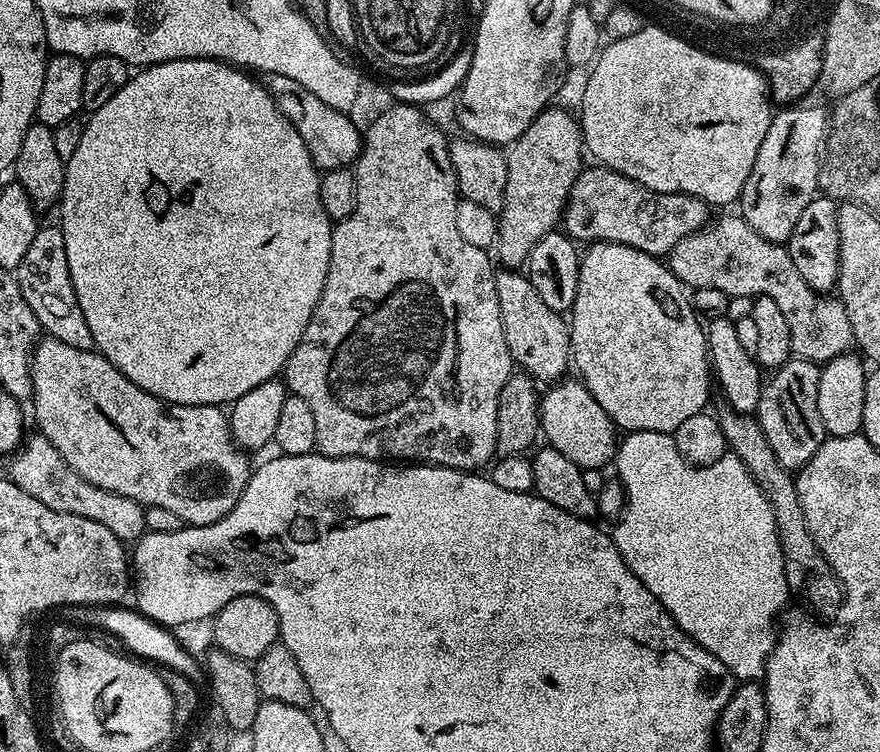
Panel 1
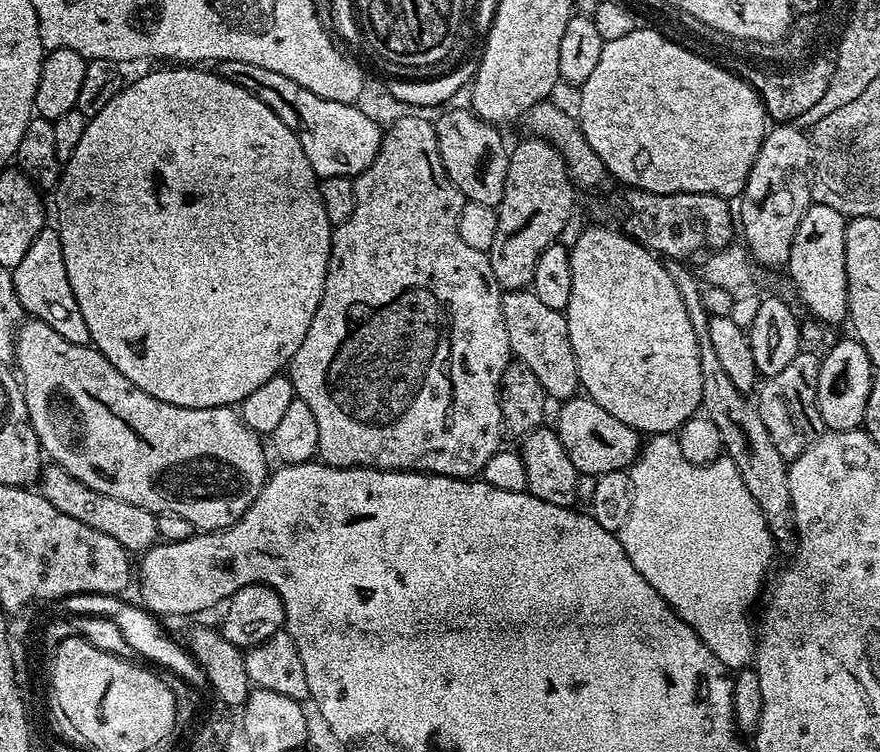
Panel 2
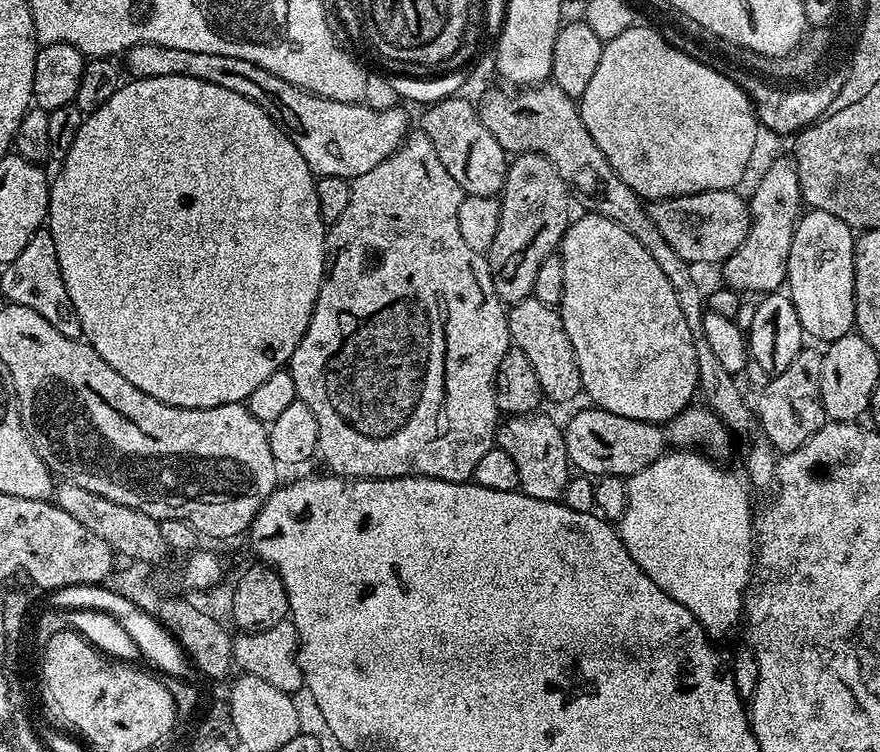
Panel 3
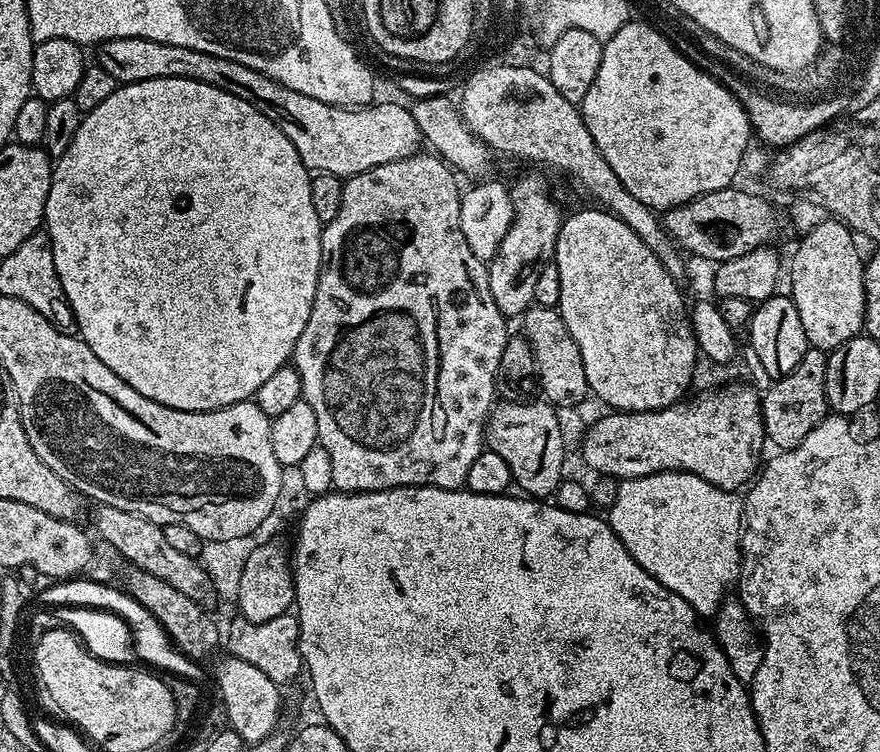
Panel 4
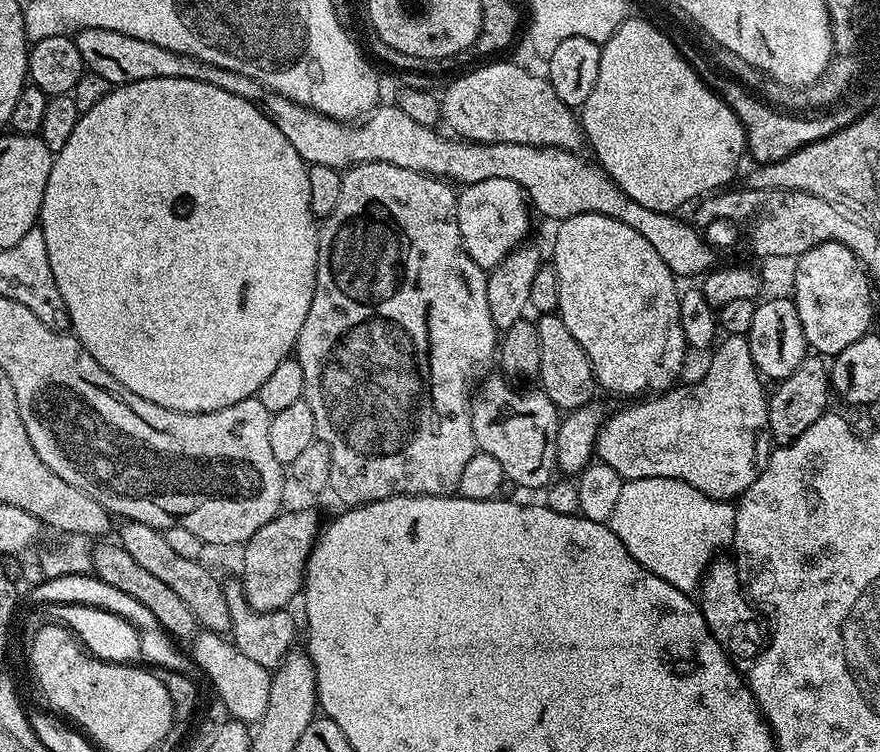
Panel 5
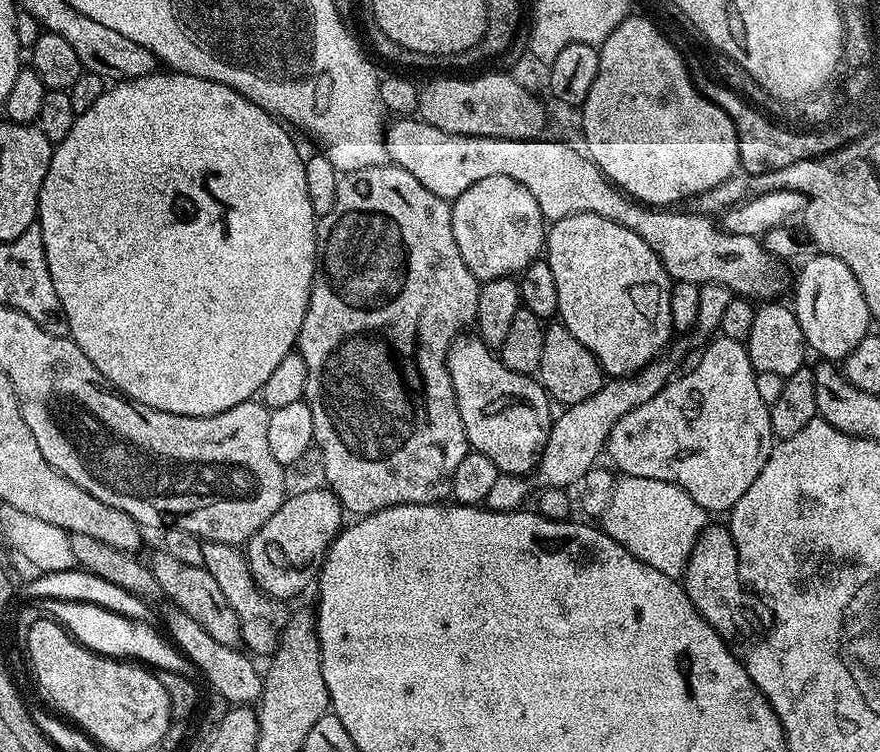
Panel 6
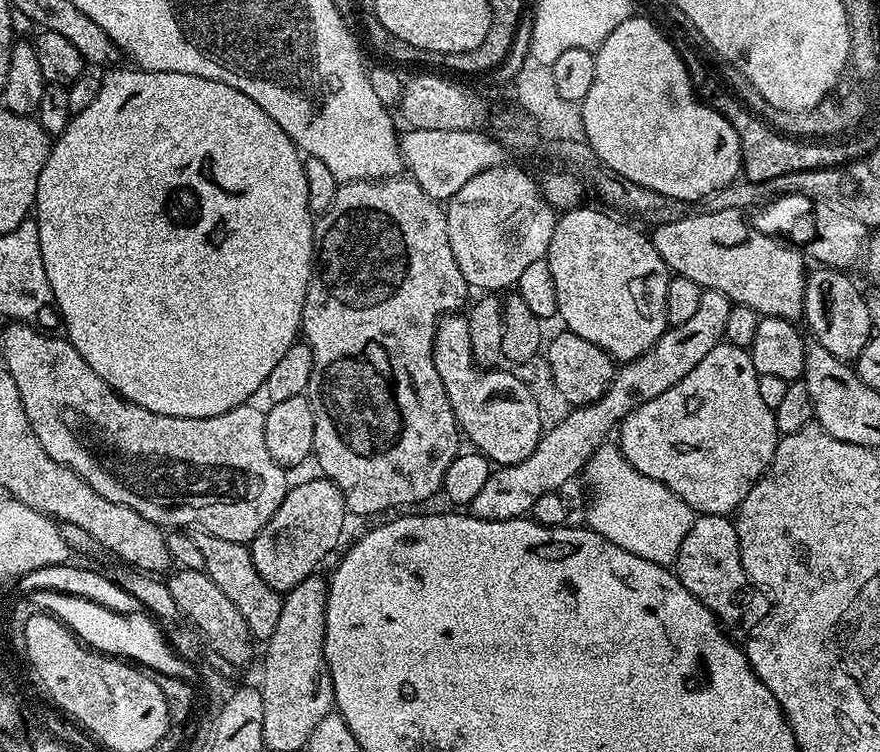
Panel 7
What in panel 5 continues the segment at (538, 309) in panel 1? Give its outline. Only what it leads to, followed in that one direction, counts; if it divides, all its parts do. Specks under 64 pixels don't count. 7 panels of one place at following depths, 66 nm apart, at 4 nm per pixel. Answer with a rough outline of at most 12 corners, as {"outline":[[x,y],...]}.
{"outline":[[559,314],[535,321],[539,387],[557,410],[593,403],[586,350]]}

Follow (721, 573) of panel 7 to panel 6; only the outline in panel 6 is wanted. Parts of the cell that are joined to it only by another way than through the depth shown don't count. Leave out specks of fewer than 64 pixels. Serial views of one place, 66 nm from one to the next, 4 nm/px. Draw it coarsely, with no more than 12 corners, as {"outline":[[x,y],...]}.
{"outline":[[731,527],[696,539],[682,583],[731,652],[757,643]]}

